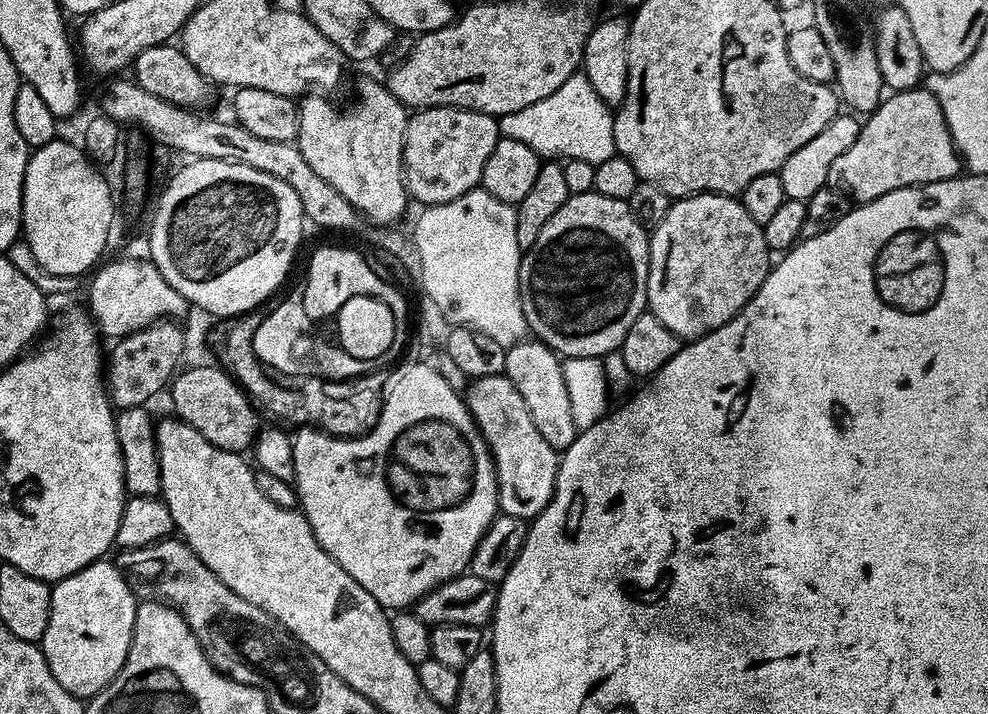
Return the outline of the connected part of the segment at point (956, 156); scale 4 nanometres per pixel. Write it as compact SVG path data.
M921 86L885 95L878 107L867 113L866 119L861 123L858 138L854 138L850 150L845 150L830 165L828 184L853 201L865 204L874 198L882 198L882 194L890 190L918 188L922 184L942 182L961 175L961 172L960 153L956 151L956 143L952 141L952 135L946 126L942 106L938 106L938 98L934 98L927 87Z

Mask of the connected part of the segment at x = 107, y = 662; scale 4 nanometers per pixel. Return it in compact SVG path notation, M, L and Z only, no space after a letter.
M101 558L90 566L70 574L64 580L51 585L52 598L49 602L49 622L42 639L44 657L62 690L77 698L91 698L101 692L122 670L130 642L134 634L134 618L138 597L128 585L123 572L115 563Z

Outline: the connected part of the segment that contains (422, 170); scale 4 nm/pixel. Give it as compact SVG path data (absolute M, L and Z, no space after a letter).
M422 108L408 118L404 139L404 185L420 206L445 204L480 184L486 158L501 139L497 117L469 108Z

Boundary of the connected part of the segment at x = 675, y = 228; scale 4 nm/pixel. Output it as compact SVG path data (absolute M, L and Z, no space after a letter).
M701 192L695 196L685 196L677 199L670 206L670 210L666 214L666 218L662 218L662 222L657 228L651 229L650 239L648 242L648 307L647 311L654 314L654 318L658 318L658 322L662 322L662 326L666 326L666 330L670 330L681 340L681 342L691 342L700 340L706 334L710 334L714 330L718 330L722 326L726 326L737 316L743 308L752 301L754 294L764 284L770 271L770 249L766 246L766 238L764 237L764 229L758 222L754 222L754 218L750 218L750 214L746 214L743 203L735 195L721 194L718 192Z

